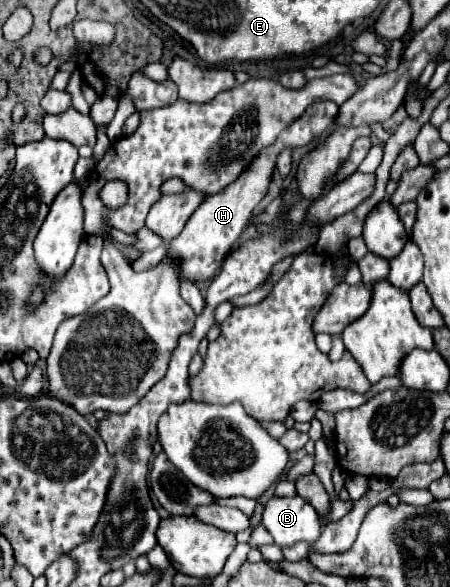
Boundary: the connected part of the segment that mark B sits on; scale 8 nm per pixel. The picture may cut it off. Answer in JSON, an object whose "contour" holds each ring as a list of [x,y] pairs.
{"contour":[[[273,496],[267,500],[263,506],[263,526],[277,546],[291,546],[299,540],[313,544],[321,534],[317,512],[313,512],[313,506],[301,500],[301,496]]]}

